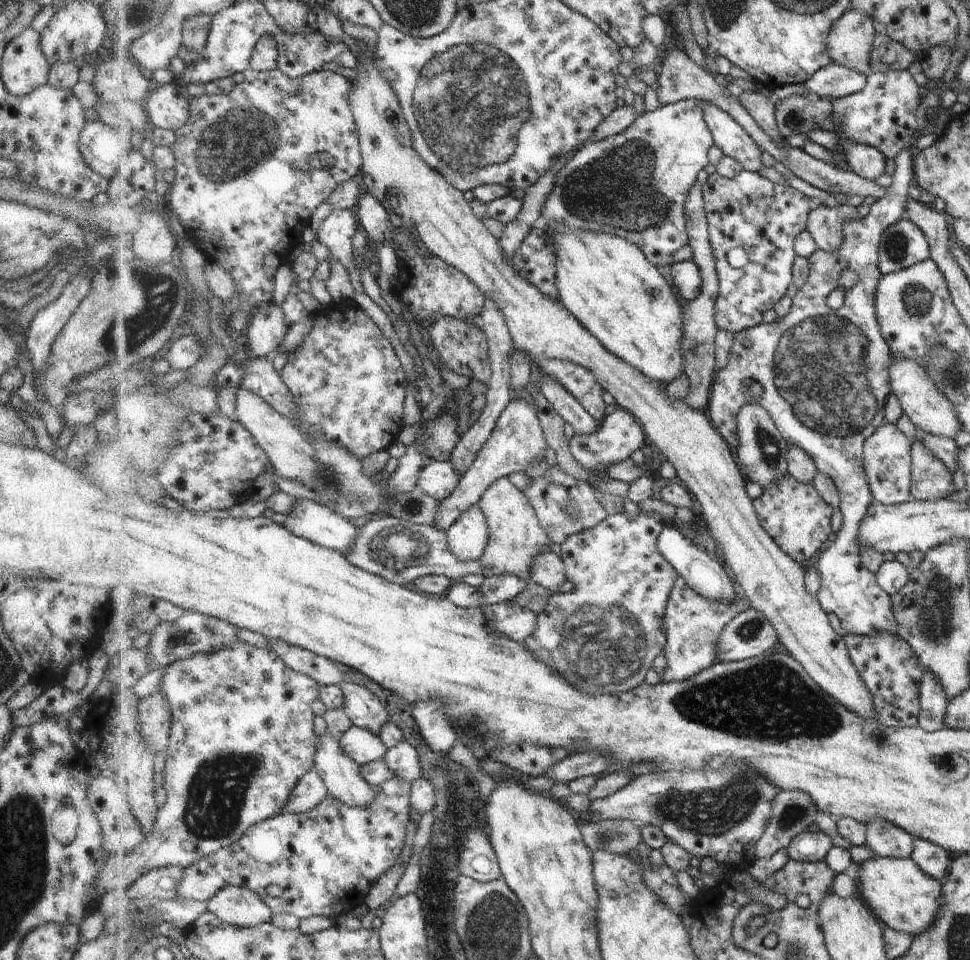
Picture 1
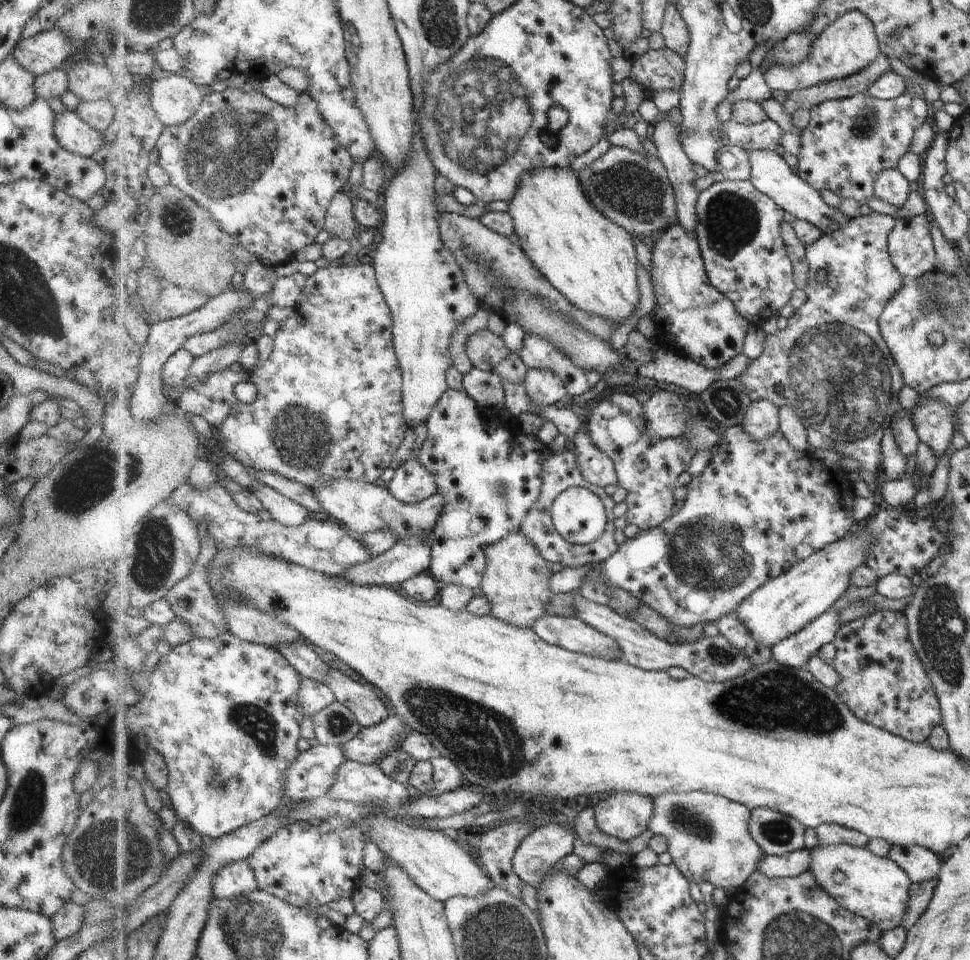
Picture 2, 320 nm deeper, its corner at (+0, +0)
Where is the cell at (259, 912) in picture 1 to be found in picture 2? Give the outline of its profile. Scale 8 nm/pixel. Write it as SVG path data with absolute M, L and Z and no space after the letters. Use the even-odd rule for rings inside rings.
M248 860L227 864L213 882L213 893L219 899L249 898L255 890L259 890L258 878Z

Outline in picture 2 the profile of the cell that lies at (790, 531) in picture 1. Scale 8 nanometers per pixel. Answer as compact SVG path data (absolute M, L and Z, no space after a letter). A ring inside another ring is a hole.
M741 425L721 429L721 432L722 443L715 448L711 462L706 469L701 474L694 476L688 484L689 498L685 500L682 508L676 511L676 514L662 526L640 531L638 536L621 545L619 551L615 552L615 555L605 563L601 563L599 568L592 568L591 572L585 576L583 583L599 582L605 586L611 584L611 586L623 588L626 592L631 592L633 596L643 600L646 606L657 610L658 614L661 614L668 622L673 622L675 626L687 628L687 626L695 626L695 624L705 624L712 631L712 625L717 620L722 620L723 616L729 612L735 612L749 596L754 595L755 590L765 586L768 581L782 576L795 565L803 563L807 558L815 555L815 552L823 550L829 544L843 540L845 536L849 535L851 528L855 528L855 484L851 484L851 476L847 476L848 472L839 467L839 464L827 464L827 460L819 460L819 456L813 456L811 450L799 452L780 431L761 442L751 440L751 436L747 436L747 432Z

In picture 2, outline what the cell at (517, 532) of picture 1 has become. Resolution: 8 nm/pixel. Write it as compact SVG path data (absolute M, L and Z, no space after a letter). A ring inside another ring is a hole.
M522 528L495 542L487 548L486 554L487 571L481 588L491 602L492 614L499 620L517 624L519 628L532 628L535 620L546 616L546 605L554 596L549 586L549 578L553 574L551 562L539 552L537 544L525 536Z

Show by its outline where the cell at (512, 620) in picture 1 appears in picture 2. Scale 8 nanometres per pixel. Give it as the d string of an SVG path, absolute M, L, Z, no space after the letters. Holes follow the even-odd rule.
M552 616L535 620L532 630L547 644L604 660L624 660L622 650L611 636L595 630L577 617Z

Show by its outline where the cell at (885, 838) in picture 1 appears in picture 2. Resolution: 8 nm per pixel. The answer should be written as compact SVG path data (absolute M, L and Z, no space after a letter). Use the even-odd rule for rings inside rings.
M892 845L889 857L907 872L910 883L923 882L923 880L932 880L937 877L940 866L937 856L921 846Z

